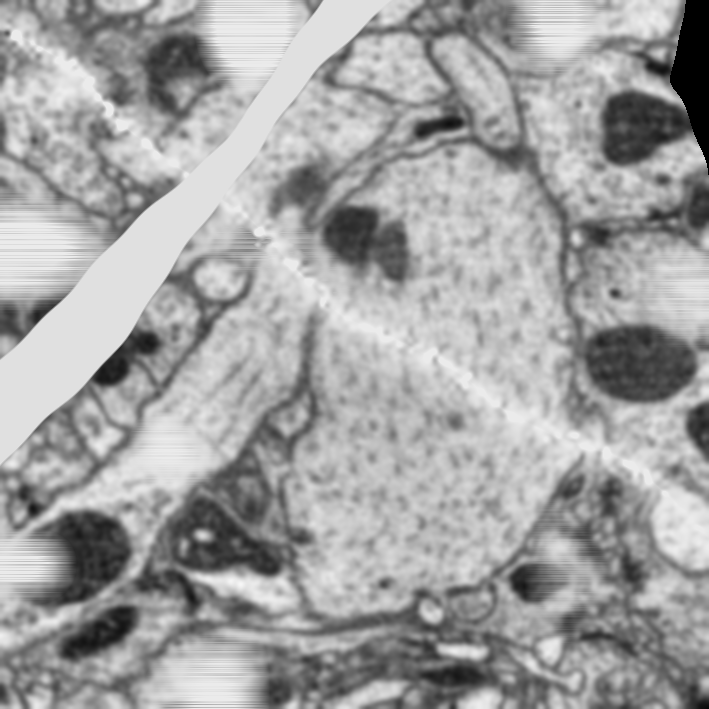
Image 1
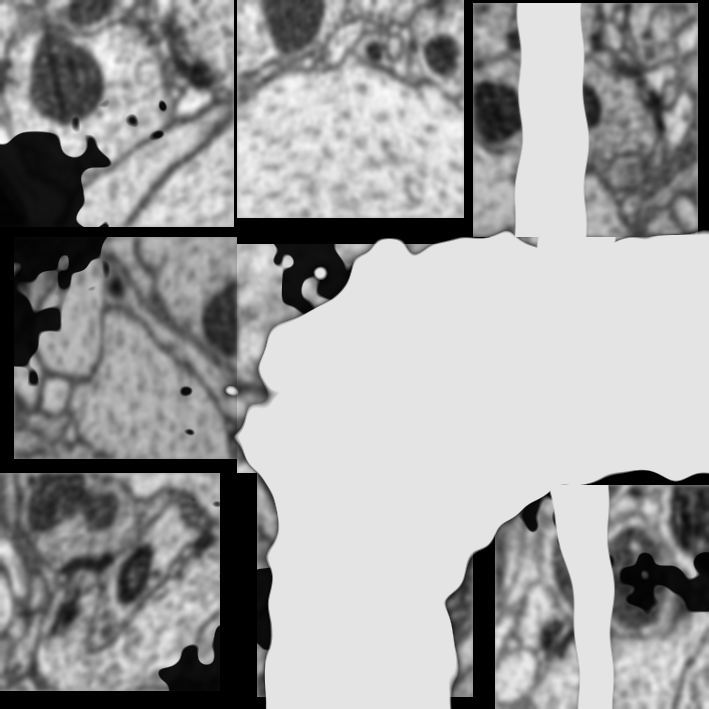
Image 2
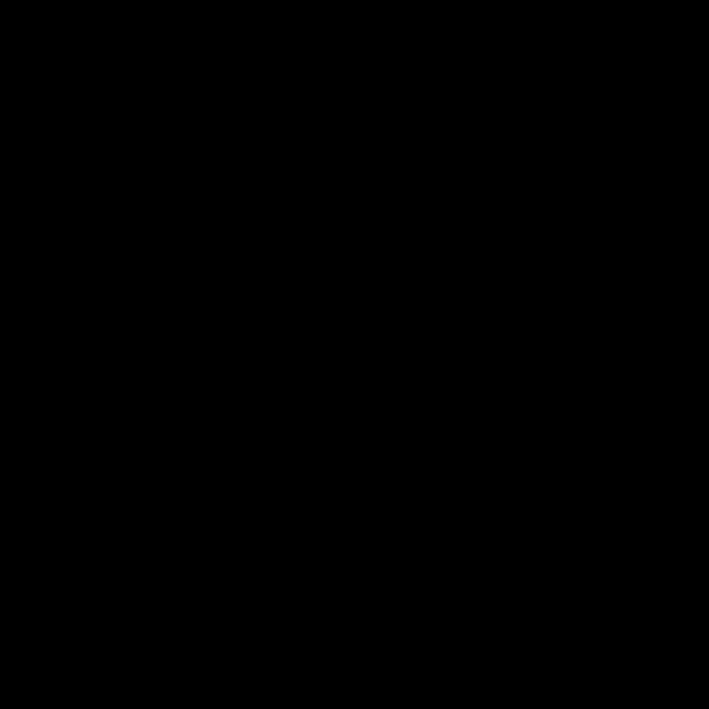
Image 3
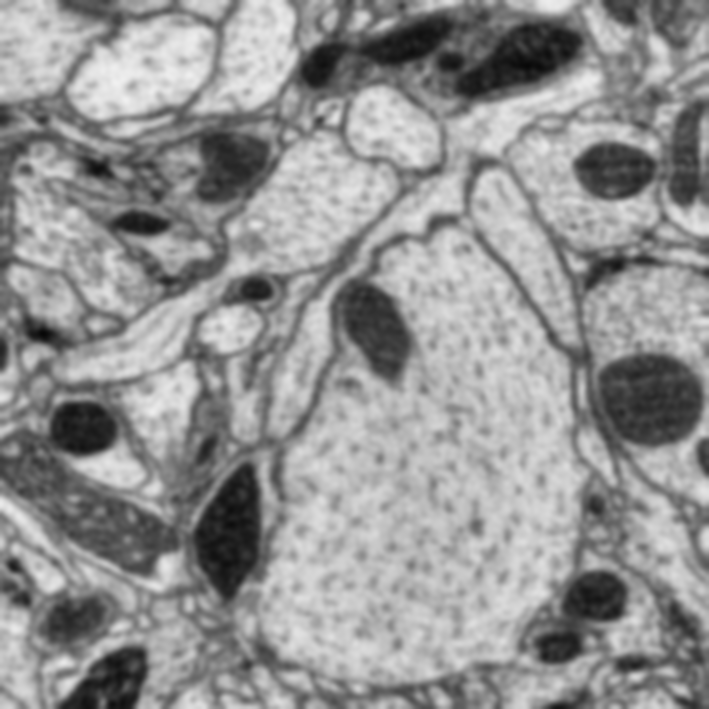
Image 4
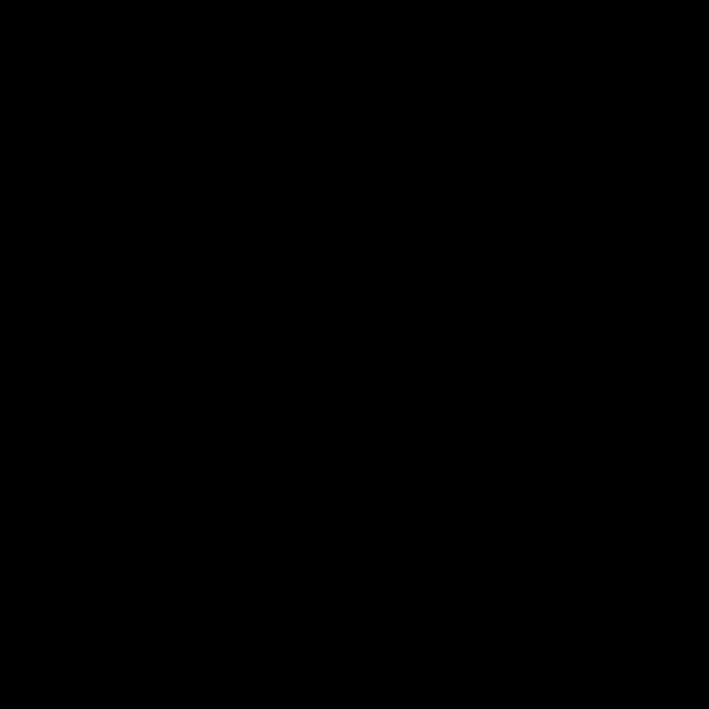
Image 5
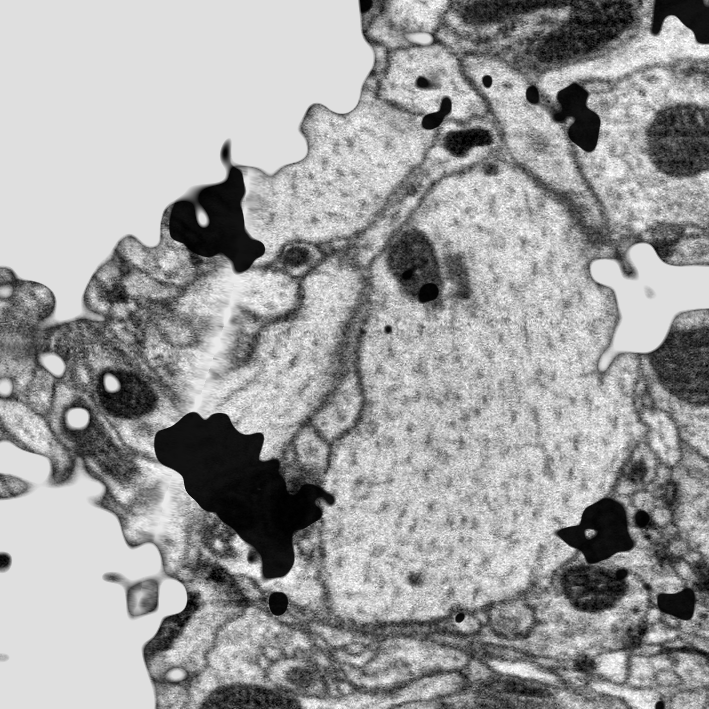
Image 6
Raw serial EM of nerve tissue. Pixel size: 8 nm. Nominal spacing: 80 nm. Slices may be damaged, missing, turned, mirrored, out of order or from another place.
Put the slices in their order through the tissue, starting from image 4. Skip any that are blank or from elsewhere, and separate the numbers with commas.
4, 2, 6, 1

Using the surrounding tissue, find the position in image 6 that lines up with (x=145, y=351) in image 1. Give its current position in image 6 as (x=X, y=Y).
(x=166, y=387)

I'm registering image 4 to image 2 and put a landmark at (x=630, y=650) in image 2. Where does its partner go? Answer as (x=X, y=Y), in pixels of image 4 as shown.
(x=6, y=622)

